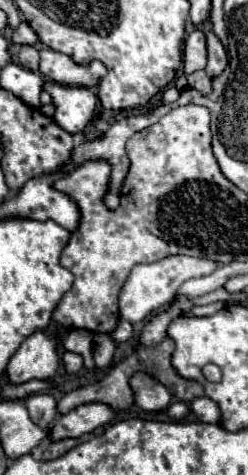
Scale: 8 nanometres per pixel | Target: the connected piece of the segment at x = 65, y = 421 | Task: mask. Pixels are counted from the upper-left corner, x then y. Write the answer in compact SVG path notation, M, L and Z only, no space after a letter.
M90 402L80 404L74 410L70 410L66 416L60 416L58 422L50 428L50 440L56 438L78 438L86 432L94 432L98 426L106 426L114 418L114 408L102 402Z

